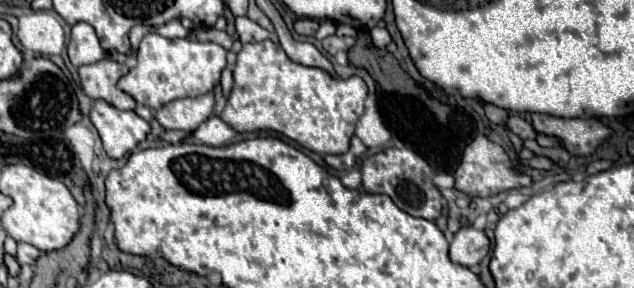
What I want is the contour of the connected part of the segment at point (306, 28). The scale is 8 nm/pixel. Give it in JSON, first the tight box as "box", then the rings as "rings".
{"box":[293,19,319,35],"rings":[[[297,19],[293,27],[299,35],[315,35],[315,31],[319,29],[319,23],[315,19]]]}

